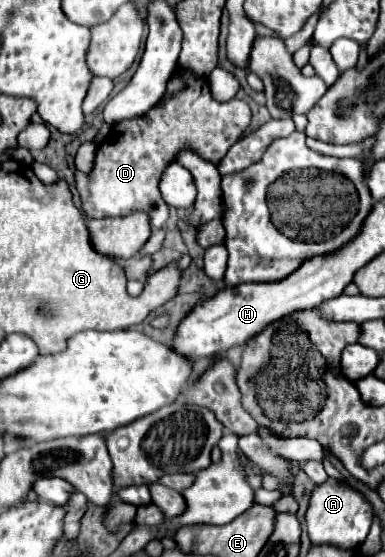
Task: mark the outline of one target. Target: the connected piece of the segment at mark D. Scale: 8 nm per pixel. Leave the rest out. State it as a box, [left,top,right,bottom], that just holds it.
[74,73,250,229]

